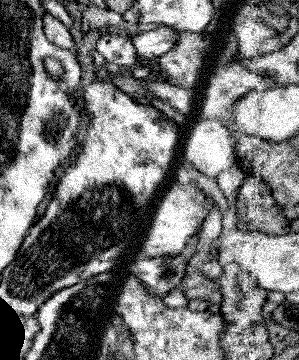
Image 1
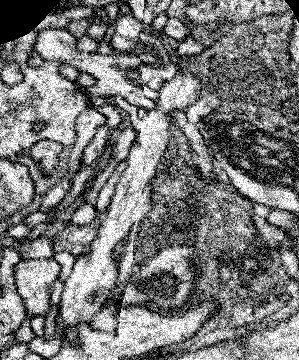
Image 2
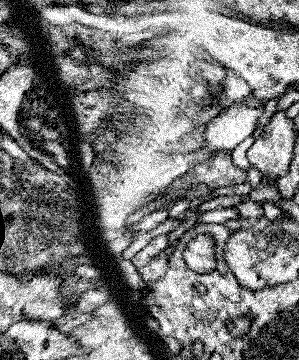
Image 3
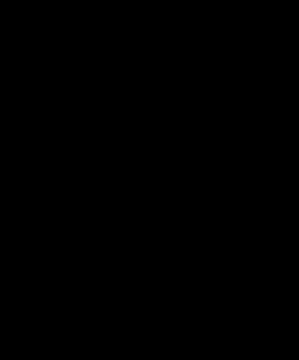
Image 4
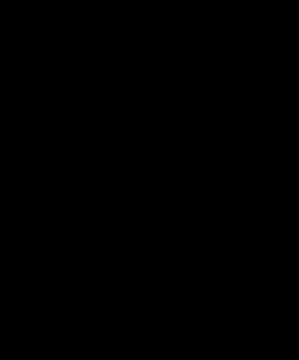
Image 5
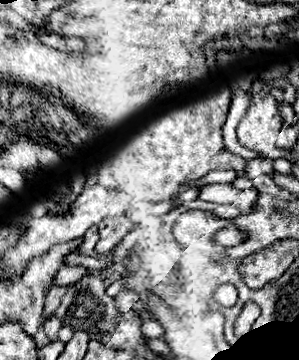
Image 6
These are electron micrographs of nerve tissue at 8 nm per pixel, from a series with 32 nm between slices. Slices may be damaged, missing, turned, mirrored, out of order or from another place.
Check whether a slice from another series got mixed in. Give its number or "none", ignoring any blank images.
1

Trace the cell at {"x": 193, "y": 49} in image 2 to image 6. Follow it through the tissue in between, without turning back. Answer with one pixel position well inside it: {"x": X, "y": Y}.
{"x": 68, "y": 275}

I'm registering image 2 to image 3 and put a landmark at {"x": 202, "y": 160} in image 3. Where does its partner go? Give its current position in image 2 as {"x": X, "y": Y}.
{"x": 98, "y": 242}

